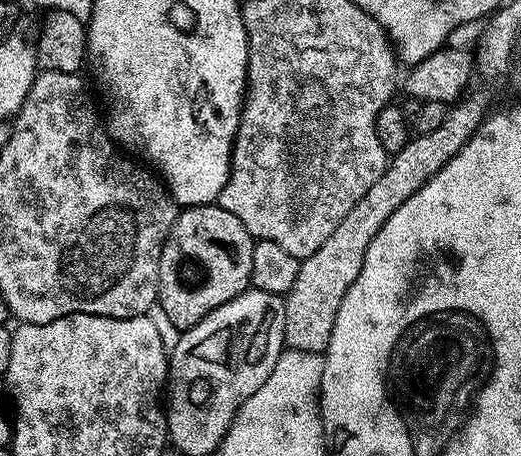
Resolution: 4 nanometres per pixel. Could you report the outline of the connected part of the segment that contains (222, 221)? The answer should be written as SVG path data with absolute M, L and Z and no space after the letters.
M218 204L209 206L188 206L180 209L175 216L175 223L163 245L161 264L159 265L159 296L157 305L163 309L165 316L173 320L173 324L180 332L188 326L195 326L209 312L221 308L237 295L244 294L251 286L253 272L253 248L256 239L241 224L233 212L225 212Z

